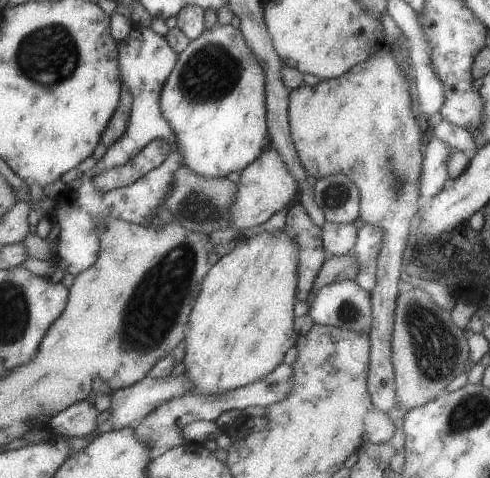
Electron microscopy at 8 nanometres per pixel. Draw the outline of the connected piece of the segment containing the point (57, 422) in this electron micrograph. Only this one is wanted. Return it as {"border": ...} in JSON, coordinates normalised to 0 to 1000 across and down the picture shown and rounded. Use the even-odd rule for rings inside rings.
{"border":[[[178,837],[143,847],[100,877],[108,906],[131,916],[173,914],[198,893],[198,856]]]}

